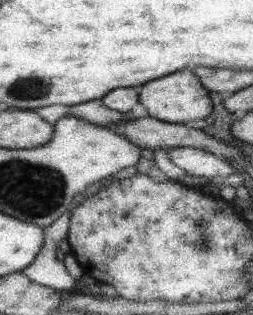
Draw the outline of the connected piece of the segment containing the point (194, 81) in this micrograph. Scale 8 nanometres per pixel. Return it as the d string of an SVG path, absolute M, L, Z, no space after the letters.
M184 69L144 83L138 91L138 101L144 106L147 114L154 119L171 124L195 125L196 121L202 121L212 109L209 95L210 93L201 85L196 74Z

